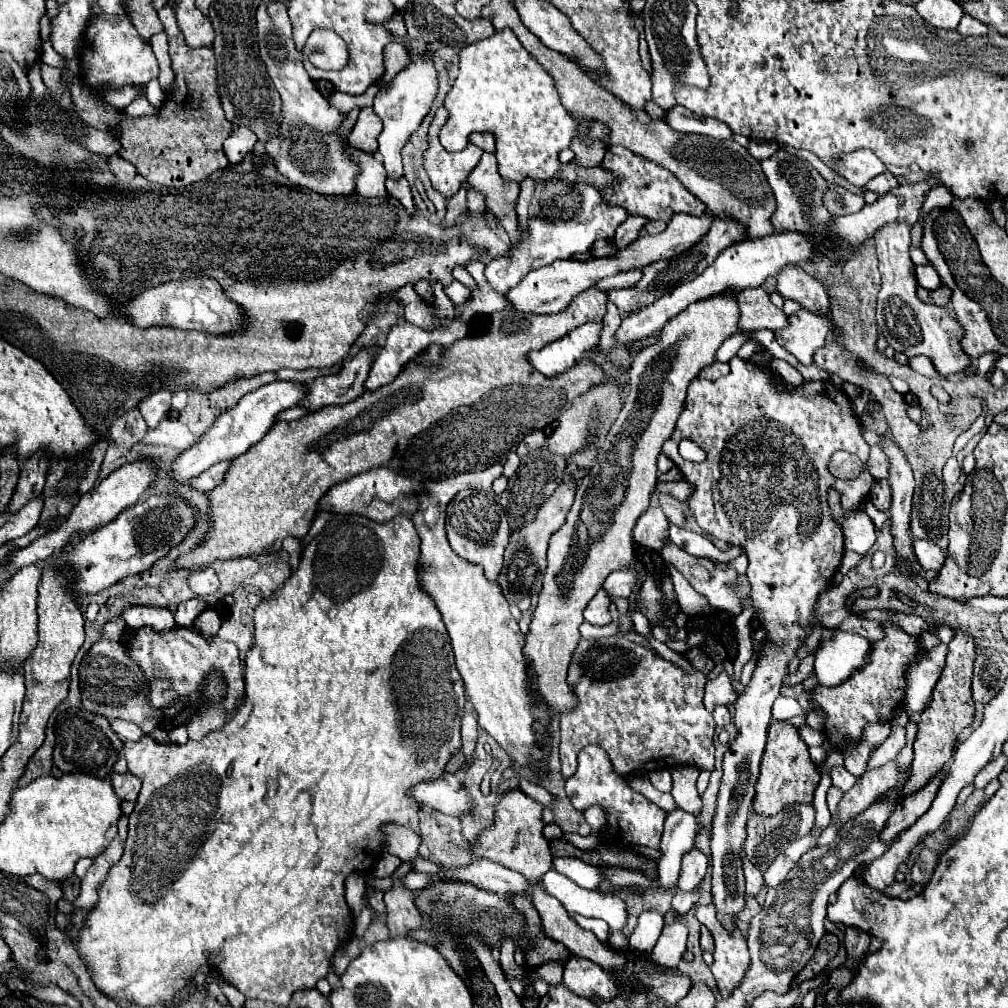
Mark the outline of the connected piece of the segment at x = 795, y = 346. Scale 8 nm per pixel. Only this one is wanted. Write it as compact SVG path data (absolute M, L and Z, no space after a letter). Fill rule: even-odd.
M802 308L798 314L790 316L790 326L776 332L778 344L794 354L803 365L812 364L812 354L816 348L824 346L830 332L830 320L822 314Z

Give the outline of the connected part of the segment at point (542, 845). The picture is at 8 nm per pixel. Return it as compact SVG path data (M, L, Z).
M504 790L494 814L494 826L480 834L480 844L472 848L476 858L496 860L516 872L522 872L526 880L540 880L552 868L550 842L544 838L544 806L530 798L524 790Z

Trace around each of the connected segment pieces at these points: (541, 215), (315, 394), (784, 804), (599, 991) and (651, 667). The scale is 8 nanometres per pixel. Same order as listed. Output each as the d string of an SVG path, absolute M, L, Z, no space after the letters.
M542 182L536 206L536 214L528 218L528 228L522 230L518 226L520 238L516 246L510 246L508 252L492 258L486 266L486 280L498 294L512 290L534 268L548 266L556 260L572 260L574 254L588 252L596 240L614 240L616 228L628 218L626 208L608 204L596 186L582 182Z
M358 358L344 362L336 376L322 376L308 384L310 396L306 398L308 410L320 410L332 404L346 404L364 394L364 382L372 368L374 358Z
M786 722L770 724L770 736L766 742L766 752L760 764L760 776L756 782L756 794L752 812L758 816L776 816L792 804L812 804L814 790L820 782L820 770L808 756L808 746L798 736L796 728Z
M572 956L570 962L566 964L566 974L564 974L564 984L578 996L582 998L592 998L594 994L600 996L602 1000L610 1002L610 998L616 996L616 980L610 976L610 972L598 968L598 964Z
M622 634L604 640L580 640L578 650L574 650L574 660L568 672L570 686L578 694L578 706L560 716L560 760L562 760L562 776L568 778L576 770L578 752L590 744L602 746L610 762L616 766L614 772L626 774L648 774L652 770L668 770L680 764L690 764L700 770L714 768L714 718L706 712L702 698L704 698L704 684L706 676L702 672L686 674L678 666L668 660L662 660L652 650L642 648L638 644L626 642Z

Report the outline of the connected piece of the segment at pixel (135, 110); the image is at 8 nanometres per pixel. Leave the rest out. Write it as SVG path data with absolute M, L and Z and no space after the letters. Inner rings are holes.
M140 96L136 98L126 110L126 116L128 118L138 118L138 116L144 116L144 114L152 114L152 116L158 116L158 110L146 100L146 96Z

